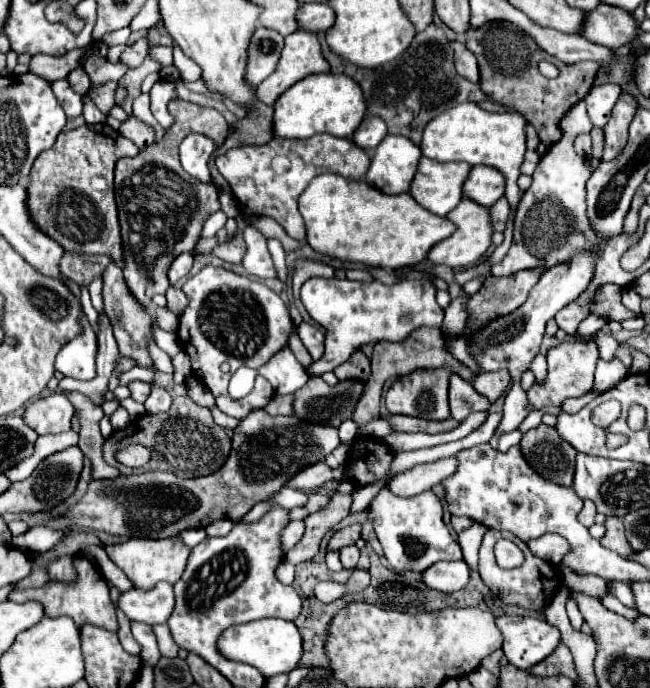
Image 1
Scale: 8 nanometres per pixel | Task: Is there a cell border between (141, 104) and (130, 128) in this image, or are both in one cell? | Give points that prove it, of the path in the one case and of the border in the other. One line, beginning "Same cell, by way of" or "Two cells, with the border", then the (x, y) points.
Two cells, with the border (130, 113), (154, 128), (156, 132), (155, 142)

